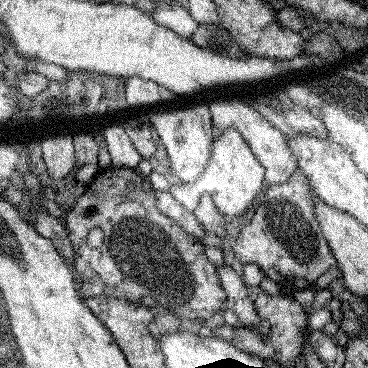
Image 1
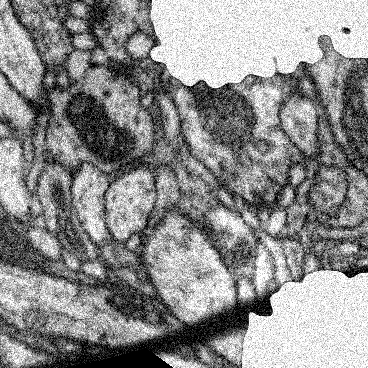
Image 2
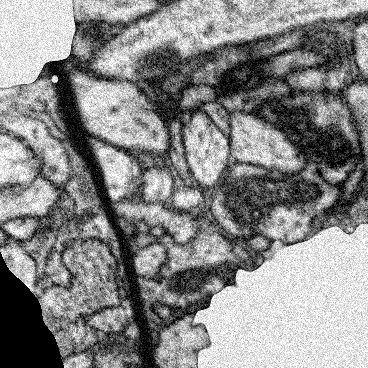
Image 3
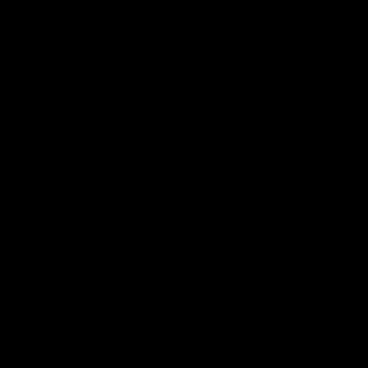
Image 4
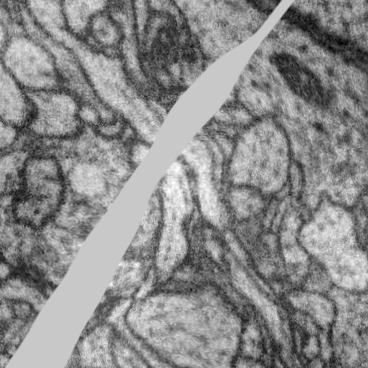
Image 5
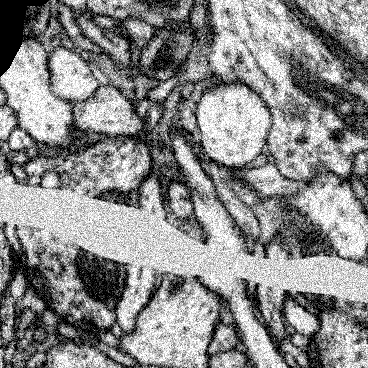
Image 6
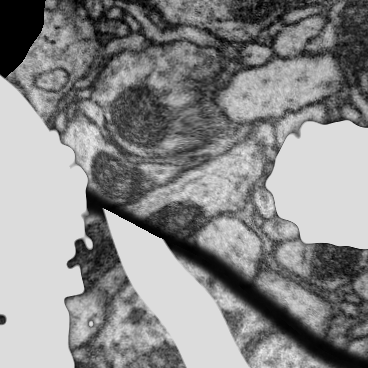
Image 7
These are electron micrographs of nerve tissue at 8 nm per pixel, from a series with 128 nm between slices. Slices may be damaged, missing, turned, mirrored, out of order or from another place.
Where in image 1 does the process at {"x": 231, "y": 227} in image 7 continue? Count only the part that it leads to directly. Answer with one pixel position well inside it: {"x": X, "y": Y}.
{"x": 233, "y": 177}

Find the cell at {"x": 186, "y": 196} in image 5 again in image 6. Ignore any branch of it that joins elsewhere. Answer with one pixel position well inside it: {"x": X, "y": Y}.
{"x": 138, "y": 292}

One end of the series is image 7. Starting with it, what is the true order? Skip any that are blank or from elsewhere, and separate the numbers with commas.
7, 6, 5, 3, 2, 1

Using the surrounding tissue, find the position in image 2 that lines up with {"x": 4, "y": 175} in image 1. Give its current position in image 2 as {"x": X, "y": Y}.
{"x": 361, "y": 211}

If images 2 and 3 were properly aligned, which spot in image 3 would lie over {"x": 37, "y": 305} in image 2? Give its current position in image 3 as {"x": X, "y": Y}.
{"x": 242, "y": 8}

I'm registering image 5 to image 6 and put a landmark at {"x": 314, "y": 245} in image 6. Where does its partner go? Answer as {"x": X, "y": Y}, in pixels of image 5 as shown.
{"x": 326, "y": 279}

